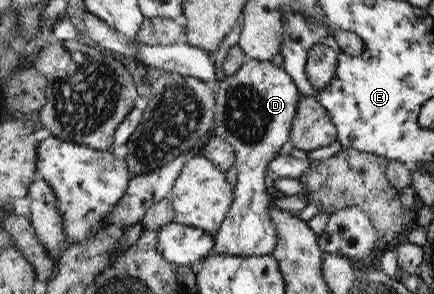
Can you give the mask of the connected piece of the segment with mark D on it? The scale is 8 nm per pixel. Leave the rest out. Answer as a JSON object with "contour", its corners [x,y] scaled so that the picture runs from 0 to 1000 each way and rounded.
{"contour":[[[569,201],[539,255],[518,269],[500,296],[502,313],[502,418],[493,456],[507,459],[525,480],[541,514],[541,561],[546,626],[537,633],[544,673],[537,704],[502,789],[500,830],[491,847],[498,867],[618,867],[629,861],[645,820],[638,765],[622,735],[624,667],[613,636],[613,588],[620,588],[620,558],[645,527],[645,503],[673,466],[675,412],[684,398],[691,361],[694,306],[675,259],[654,228],[636,224],[627,207]]]}

